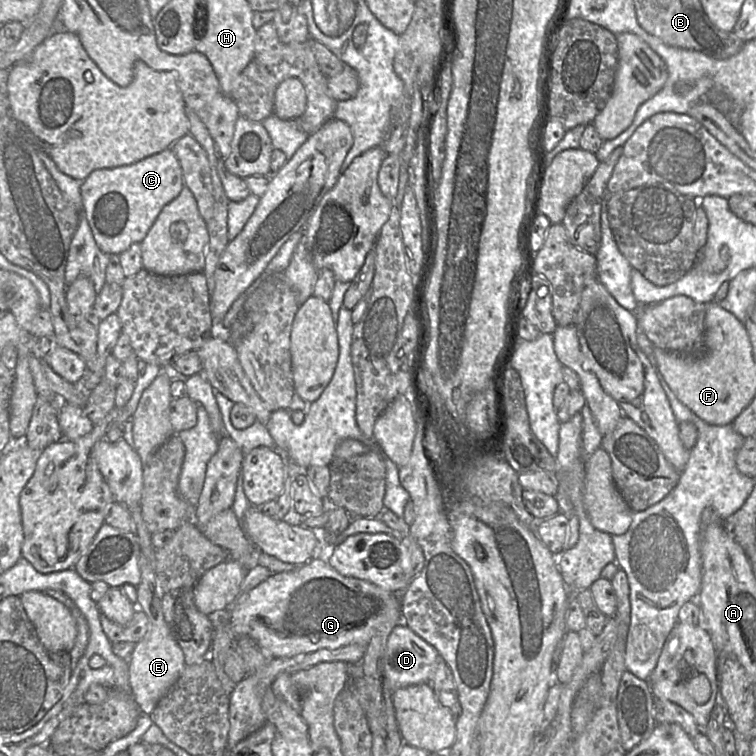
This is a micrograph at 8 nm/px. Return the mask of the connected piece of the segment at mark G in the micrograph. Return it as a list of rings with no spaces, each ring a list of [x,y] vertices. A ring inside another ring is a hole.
[[[313,558],[292,571],[271,574],[242,595],[231,608],[230,624],[235,639],[250,636],[270,659],[350,644],[367,647],[383,623],[402,617],[397,594],[343,576],[328,562]]]

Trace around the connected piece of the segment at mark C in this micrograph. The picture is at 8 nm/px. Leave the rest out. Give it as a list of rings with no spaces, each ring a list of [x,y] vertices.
[[[171,147],[130,165],[91,172],[82,181],[81,195],[84,213],[98,247],[108,255],[120,255],[132,244],[140,243],[163,207],[180,194],[183,186],[182,169]]]

